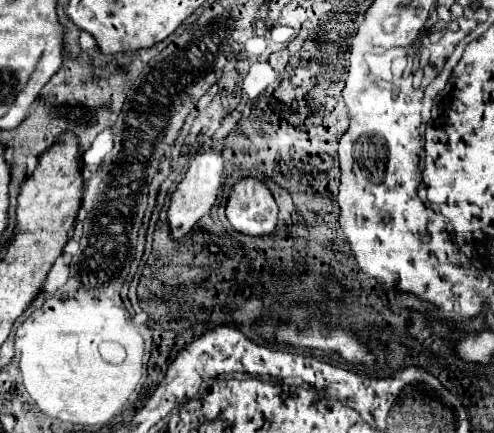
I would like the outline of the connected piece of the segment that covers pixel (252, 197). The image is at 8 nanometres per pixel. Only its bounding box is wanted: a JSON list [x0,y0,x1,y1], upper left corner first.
[226,178,278,236]

